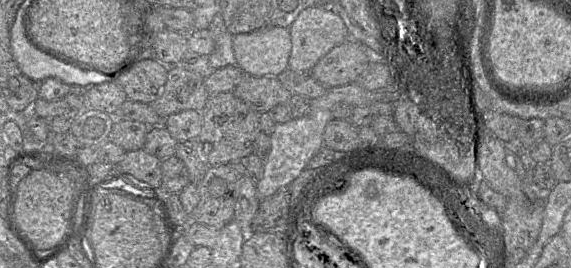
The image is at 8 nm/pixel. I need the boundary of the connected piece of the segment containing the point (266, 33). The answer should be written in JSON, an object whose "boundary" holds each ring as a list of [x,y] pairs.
{"boundary":[[[273,26],[233,35],[237,66],[245,74],[278,76],[288,68],[292,41],[288,28]]]}

